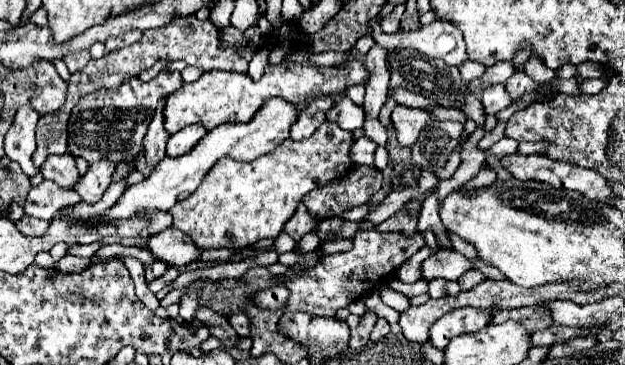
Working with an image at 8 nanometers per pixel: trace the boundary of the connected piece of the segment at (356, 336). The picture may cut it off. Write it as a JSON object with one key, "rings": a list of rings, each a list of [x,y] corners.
{"rings":[[[367,309],[365,315],[361,315],[359,325],[351,331],[351,341],[349,341],[349,347],[351,349],[359,349],[359,347],[363,347],[369,341],[369,333],[371,333],[373,325],[377,323],[377,319],[379,317],[371,309]]]}

